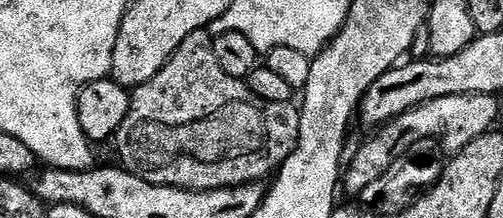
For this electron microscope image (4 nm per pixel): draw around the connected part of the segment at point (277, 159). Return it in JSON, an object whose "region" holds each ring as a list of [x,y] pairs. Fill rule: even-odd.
{"region":[[[202,30],[195,34],[187,34],[187,38],[183,38],[183,46],[179,46],[179,50],[175,50],[175,54],[171,54],[167,66],[163,66],[163,70],[159,70],[159,74],[155,74],[155,78],[151,78],[151,82],[143,82],[143,86],[132,89],[127,118],[123,118],[123,126],[119,126],[115,137],[119,164],[125,171],[135,174],[147,182],[162,184],[168,188],[186,188],[188,192],[234,188],[240,184],[249,184],[252,180],[264,181],[265,176],[272,177],[281,167],[282,162],[296,150],[300,117],[300,111],[292,103],[263,102],[263,98],[255,98],[255,94],[251,94],[246,81],[231,78],[231,74],[227,74],[219,67],[219,62],[215,62],[215,50],[210,33]]]}

